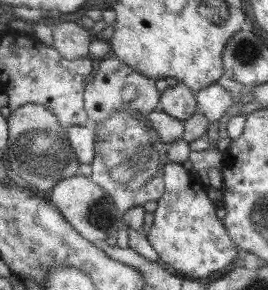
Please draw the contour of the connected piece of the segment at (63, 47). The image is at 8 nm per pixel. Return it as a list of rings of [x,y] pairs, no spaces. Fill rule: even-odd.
[[[62,22],[52,27],[53,46],[66,59],[80,59],[90,56],[90,30],[80,23]]]

